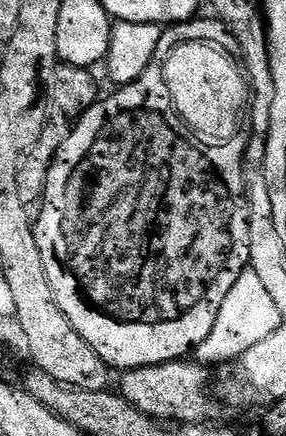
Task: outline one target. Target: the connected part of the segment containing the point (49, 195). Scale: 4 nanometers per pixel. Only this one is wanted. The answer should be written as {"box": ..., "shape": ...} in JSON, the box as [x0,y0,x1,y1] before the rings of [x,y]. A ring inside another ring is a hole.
{"box":[33,18,250,370],"shape":[[[195,18],[185,20],[182,24],[169,25],[163,31],[160,43],[156,45],[156,53],[153,54],[152,62],[148,64],[148,70],[144,70],[142,77],[131,84],[121,85],[117,90],[114,90],[114,93],[107,100],[92,105],[86,113],[83,111],[79,115],[77,123],[73,128],[69,129],[68,136],[70,137],[63,142],[58,157],[51,162],[50,169],[46,172],[46,189],[42,192],[42,209],[39,210],[38,216],[36,212],[36,219],[33,221],[34,237],[40,252],[40,262],[44,264],[44,274],[48,274],[48,282],[52,286],[52,294],[56,298],[60,310],[64,310],[68,322],[72,322],[72,326],[84,338],[84,342],[88,342],[88,346],[92,346],[92,350],[96,350],[96,354],[100,359],[114,370],[147,368],[153,364],[168,364],[171,360],[181,360],[189,357],[194,349],[200,346],[200,342],[204,342],[204,338],[208,338],[208,334],[212,334],[212,326],[216,326],[216,314],[220,314],[220,306],[224,306],[224,298],[228,298],[228,290],[232,290],[232,286],[236,286],[236,278],[240,278],[240,274],[247,271],[247,265],[250,262],[250,217],[247,205],[244,203],[245,156],[250,139],[250,132],[246,127],[248,120],[244,113],[244,109],[248,104],[247,77],[243,73],[234,72],[233,65],[225,60],[224,54],[213,52],[213,49],[202,48],[202,45],[182,46],[182,44],[178,44],[178,40],[194,40],[194,36],[210,36],[210,32],[214,32],[214,28],[222,28],[222,40],[233,38],[224,22],[217,18],[202,19]]]}

